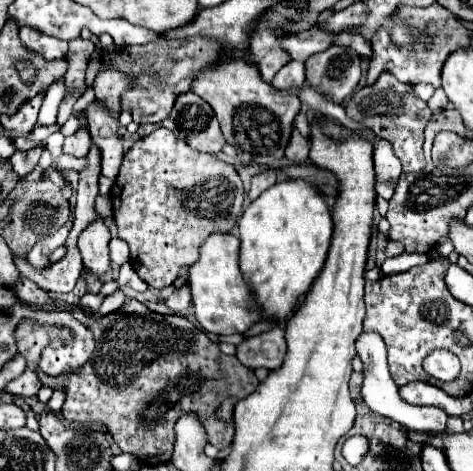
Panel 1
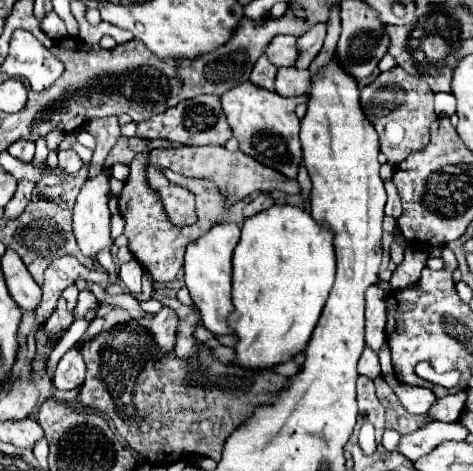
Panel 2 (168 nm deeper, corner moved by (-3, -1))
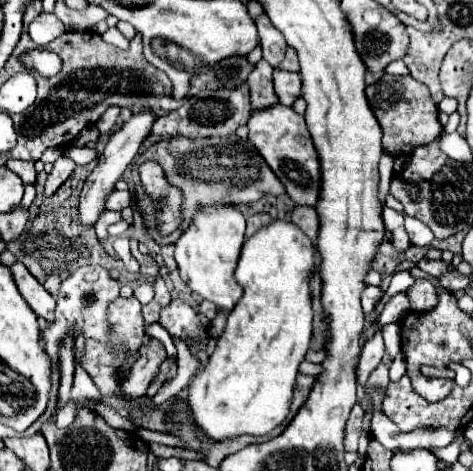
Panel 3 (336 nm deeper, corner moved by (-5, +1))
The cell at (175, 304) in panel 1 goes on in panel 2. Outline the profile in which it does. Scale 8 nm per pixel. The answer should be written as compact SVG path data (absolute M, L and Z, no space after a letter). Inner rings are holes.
M162 307L160 313L148 323L148 331L152 331L156 343L160 345L160 353L172 351L176 343L176 327L178 327L178 315L172 307Z

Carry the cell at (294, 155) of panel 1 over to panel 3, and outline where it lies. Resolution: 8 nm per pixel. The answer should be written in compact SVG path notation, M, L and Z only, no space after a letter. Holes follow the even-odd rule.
M296 207L292 213L292 221L296 227L300 227L310 237L310 241L316 247L316 237L318 237L318 229L320 229L318 213L310 207Z

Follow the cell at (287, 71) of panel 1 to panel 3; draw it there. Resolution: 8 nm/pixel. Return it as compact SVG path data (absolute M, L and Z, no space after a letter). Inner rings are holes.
M274 69L274 91L276 91L282 105L292 107L292 103L300 97L300 91L302 91L300 73Z

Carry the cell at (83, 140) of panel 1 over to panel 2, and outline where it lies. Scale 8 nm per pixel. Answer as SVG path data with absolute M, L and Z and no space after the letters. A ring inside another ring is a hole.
M66 149L66 151L58 151L58 163L66 173L76 173L84 163L78 157L78 153L74 149Z

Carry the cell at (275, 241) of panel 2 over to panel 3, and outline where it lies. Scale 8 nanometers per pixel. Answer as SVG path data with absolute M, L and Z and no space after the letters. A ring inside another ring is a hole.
M276 219L270 227L260 229L254 237L246 239L240 261L236 267L236 279L244 287L242 299L228 313L224 333L218 337L216 349L208 363L194 375L188 385L188 407L194 423L210 441L226 441L240 435L268 435L282 425L290 411L294 381L298 365L310 347L312 337L312 301L310 301L310 273L316 269L316 251L310 239L292 223Z

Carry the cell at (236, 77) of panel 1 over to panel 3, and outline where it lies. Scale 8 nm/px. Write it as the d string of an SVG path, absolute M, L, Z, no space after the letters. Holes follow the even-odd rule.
M274 105L272 109L266 111L252 111L250 121L248 121L248 139L254 143L258 153L264 157L268 167L274 171L274 175L282 181L286 187L286 195L296 203L296 205L308 205L316 209L316 203L320 199L320 161L316 147L312 143L310 131L306 127L304 115L298 115L292 107L284 105Z

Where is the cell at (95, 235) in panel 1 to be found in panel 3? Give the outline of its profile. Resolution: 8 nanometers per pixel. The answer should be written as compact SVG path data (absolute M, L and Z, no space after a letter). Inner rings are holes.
M144 109L140 113L134 113L120 129L116 129L112 135L110 135L110 141L104 149L104 153L100 155L100 161L98 161L98 167L90 173L90 177L86 179L86 185L82 189L82 195L80 195L80 221L82 225L86 227L94 227L100 213L104 211L104 199L108 193L112 193L116 181L124 175L126 167L132 163L134 155L138 153L140 145L144 143L144 139L152 133L152 125L156 121L156 115L152 113L152 109Z

